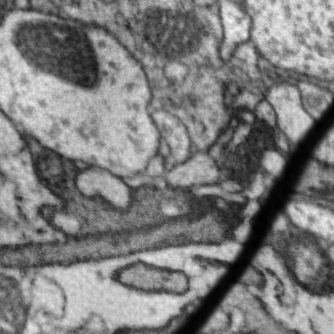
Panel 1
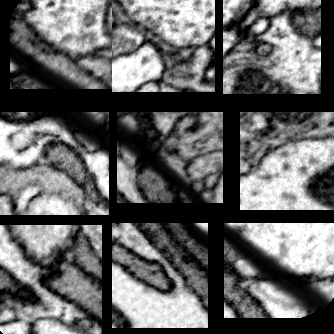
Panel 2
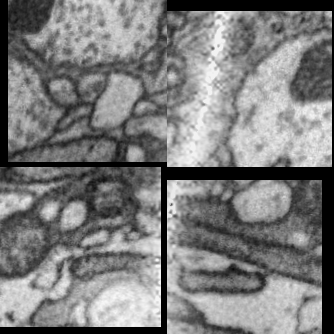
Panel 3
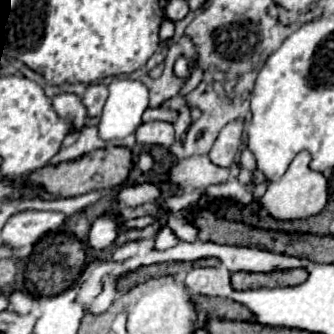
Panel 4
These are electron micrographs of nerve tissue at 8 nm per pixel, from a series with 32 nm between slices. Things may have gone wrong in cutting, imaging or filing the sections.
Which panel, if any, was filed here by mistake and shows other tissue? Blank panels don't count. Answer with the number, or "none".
none

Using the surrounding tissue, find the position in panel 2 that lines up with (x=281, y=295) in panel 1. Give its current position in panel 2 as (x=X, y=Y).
(x=26, y=140)

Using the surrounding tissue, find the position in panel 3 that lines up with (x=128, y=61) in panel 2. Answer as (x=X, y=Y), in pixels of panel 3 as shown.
(x=106, y=98)

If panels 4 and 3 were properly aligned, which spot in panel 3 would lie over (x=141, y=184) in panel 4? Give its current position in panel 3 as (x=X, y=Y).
(x=114, y=175)

